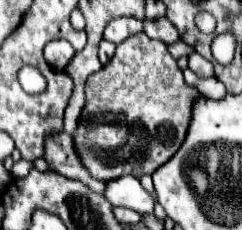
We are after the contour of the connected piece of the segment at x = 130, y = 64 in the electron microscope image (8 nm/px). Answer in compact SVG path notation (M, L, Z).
M139 31L117 45L113 59L87 79L85 95L87 105L75 131L75 149L95 179L111 181L119 175L141 177L167 163L187 135L191 103L201 93L185 83L167 45Z

